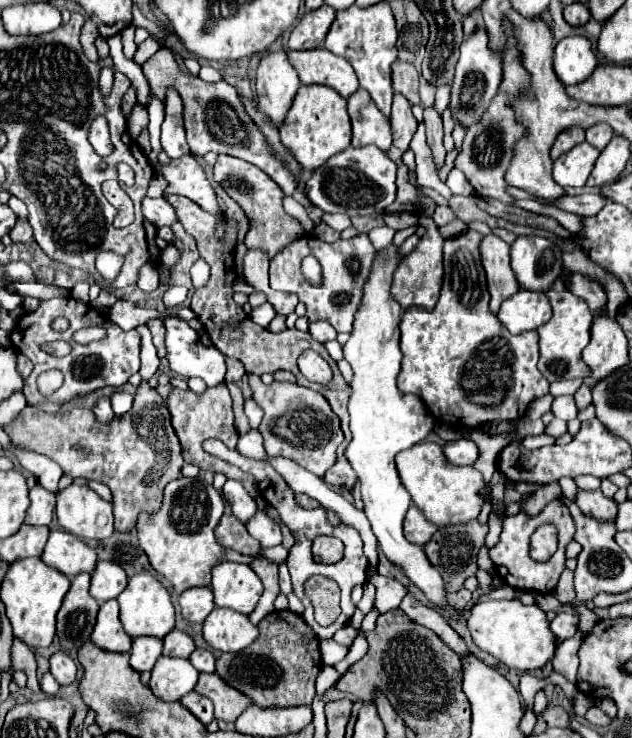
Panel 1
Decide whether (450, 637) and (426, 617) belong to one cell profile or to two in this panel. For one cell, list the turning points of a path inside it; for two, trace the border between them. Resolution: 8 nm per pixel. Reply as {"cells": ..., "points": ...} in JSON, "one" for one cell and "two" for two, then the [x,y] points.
{"cells":"one","points":[[440,626]]}

